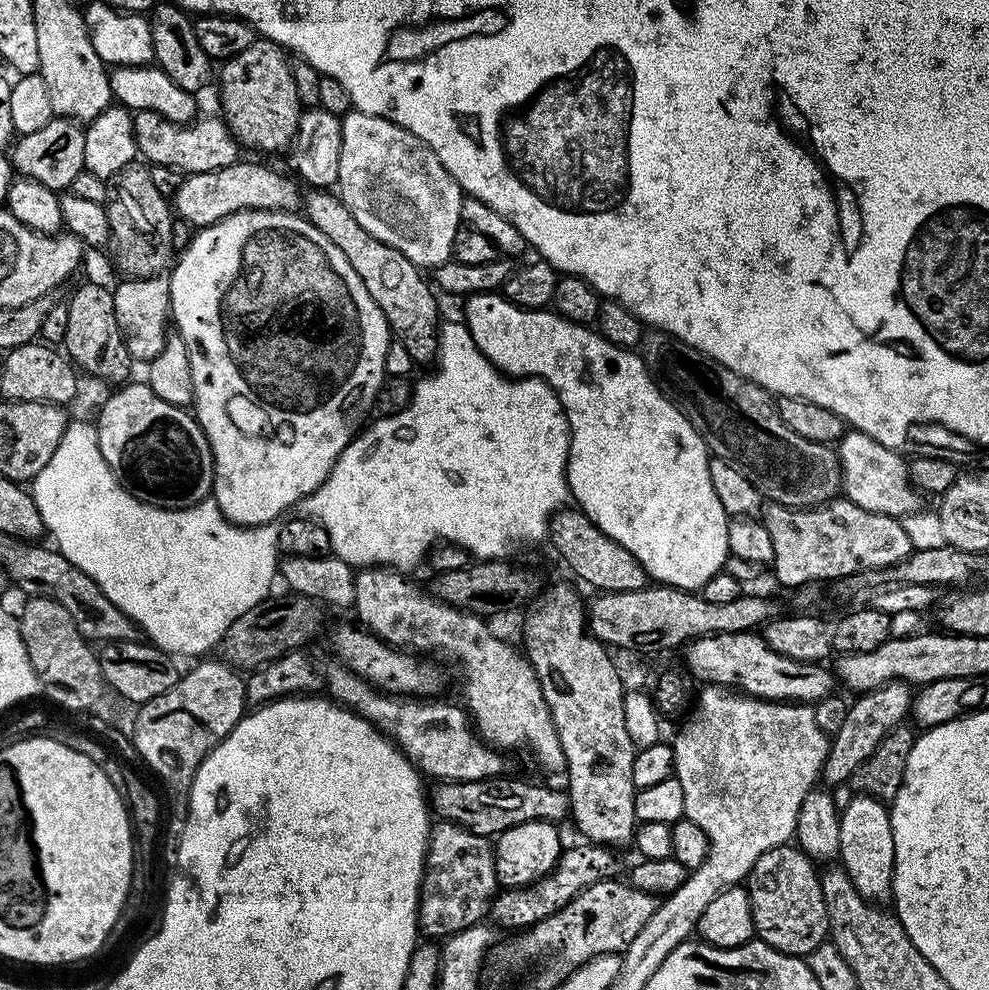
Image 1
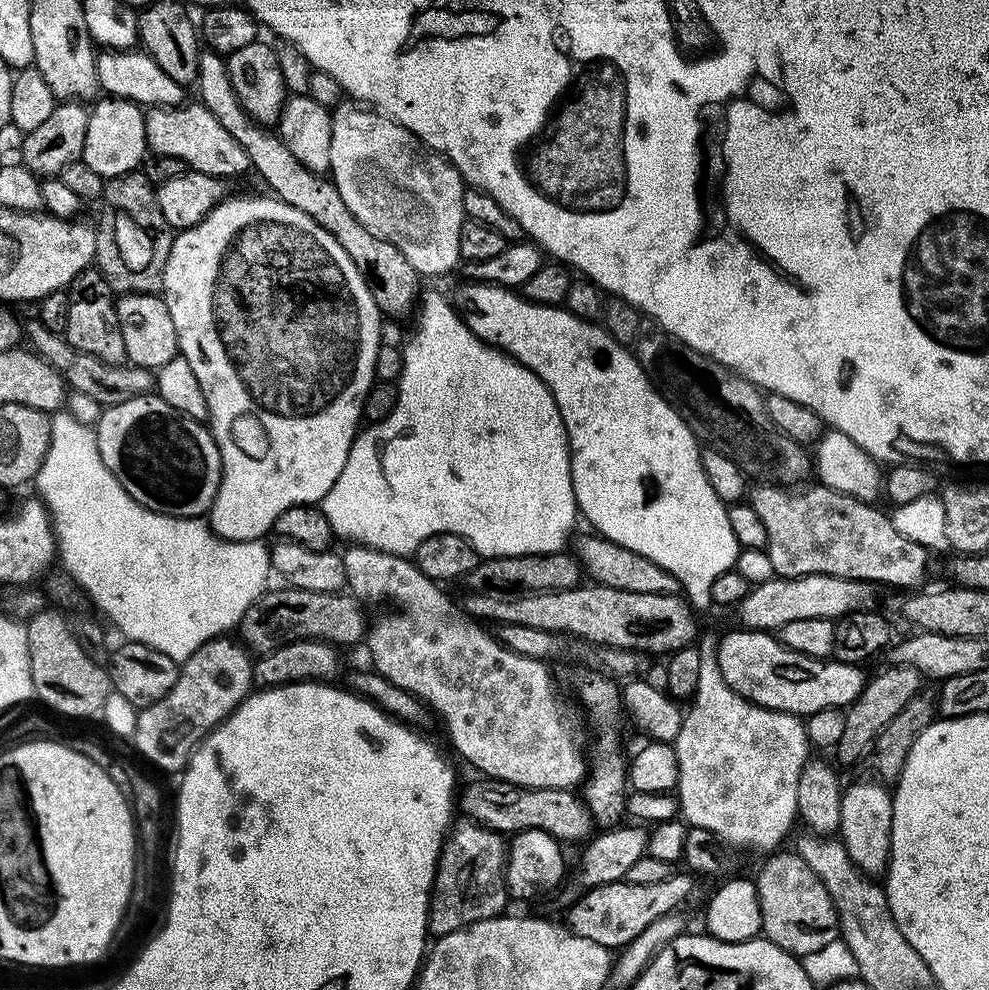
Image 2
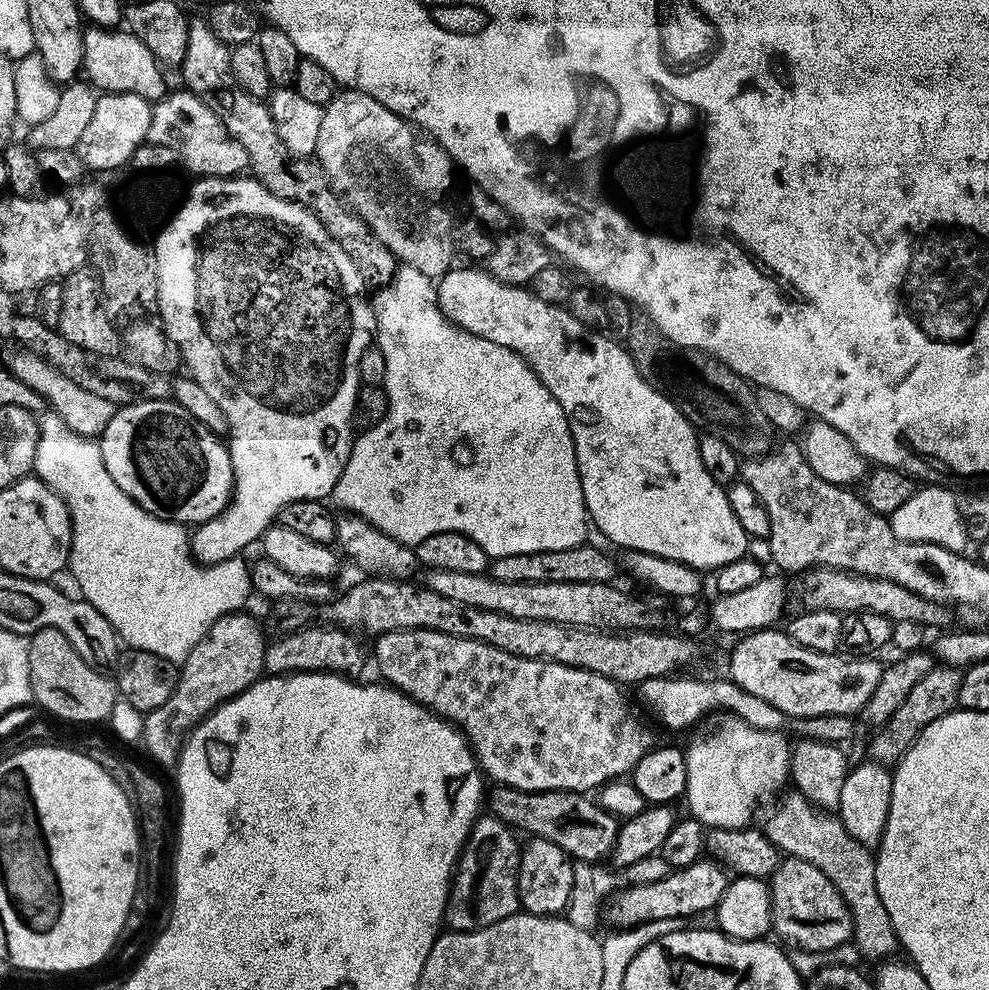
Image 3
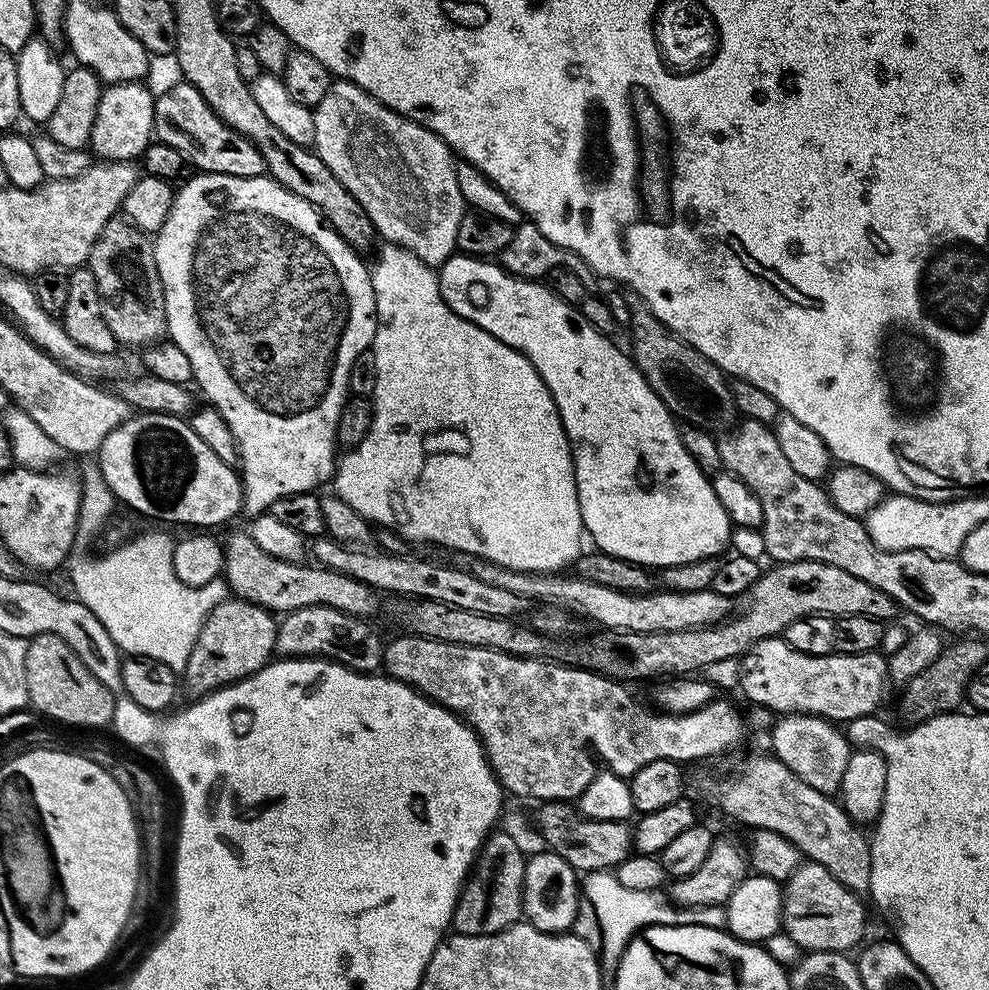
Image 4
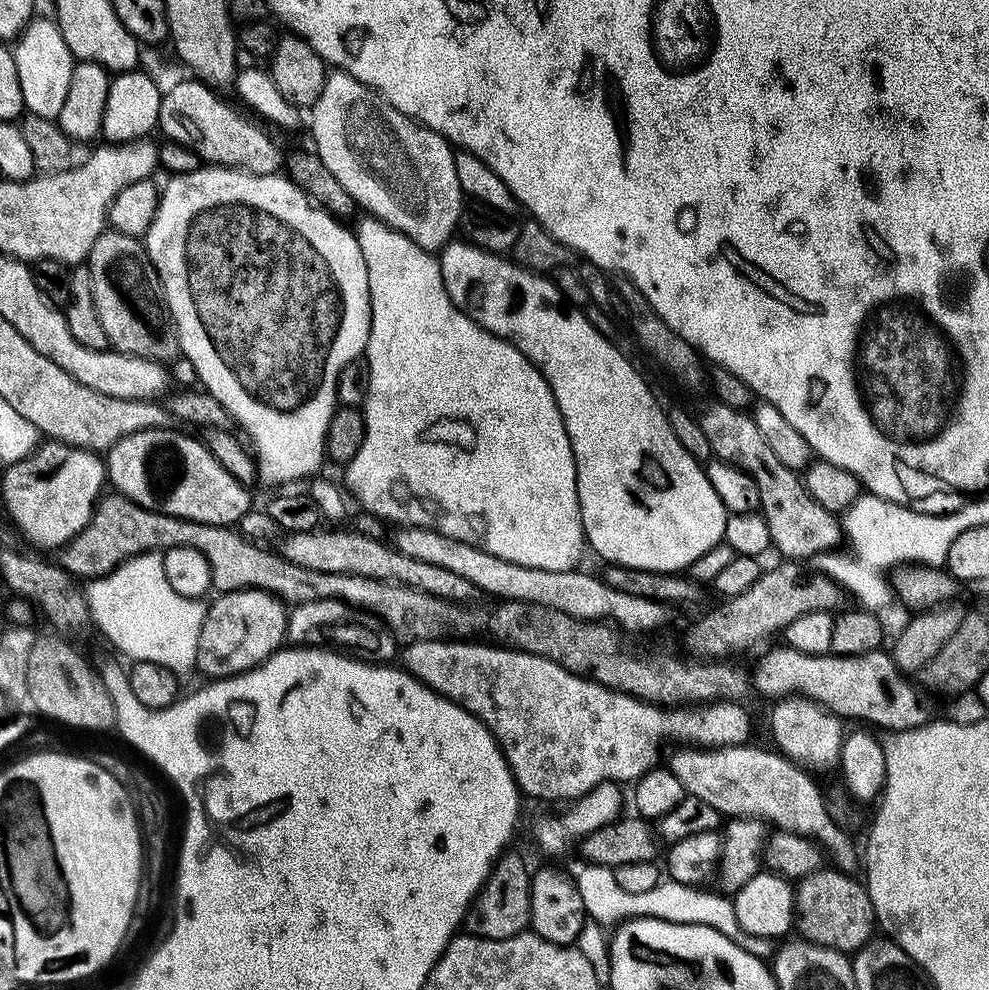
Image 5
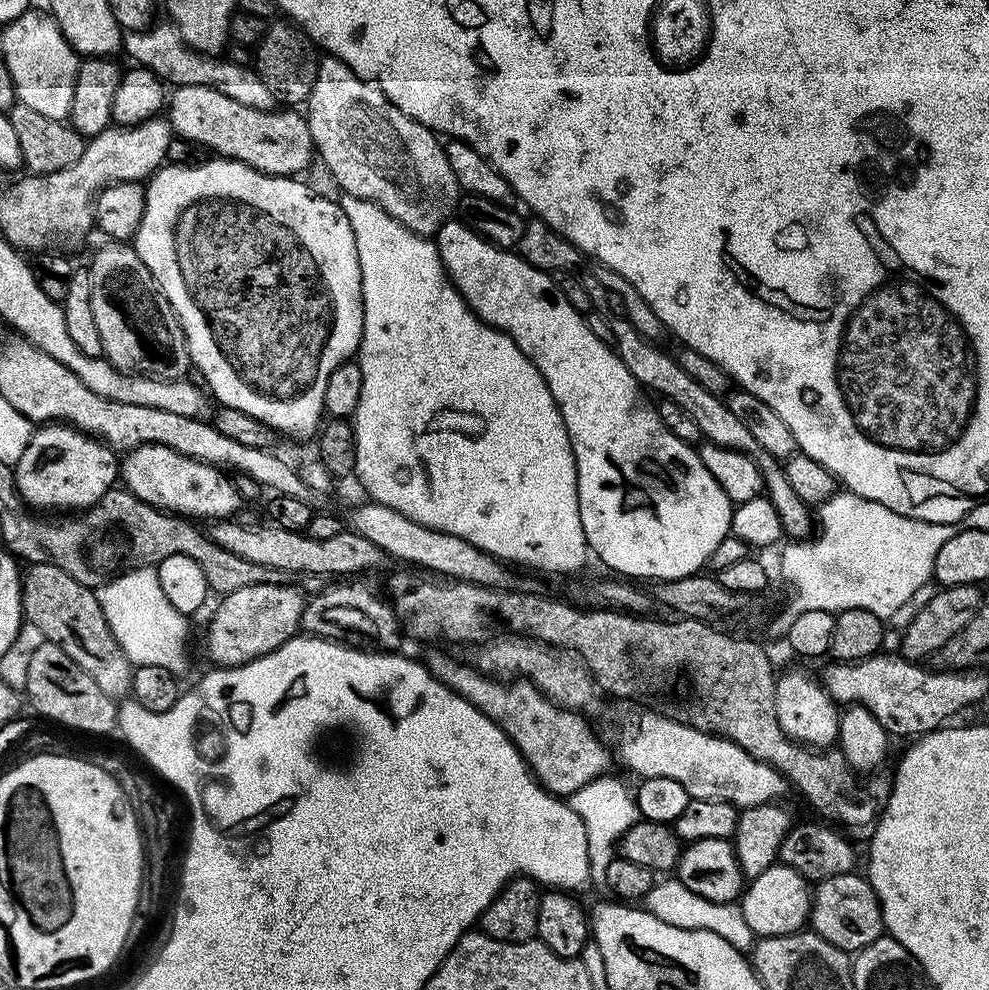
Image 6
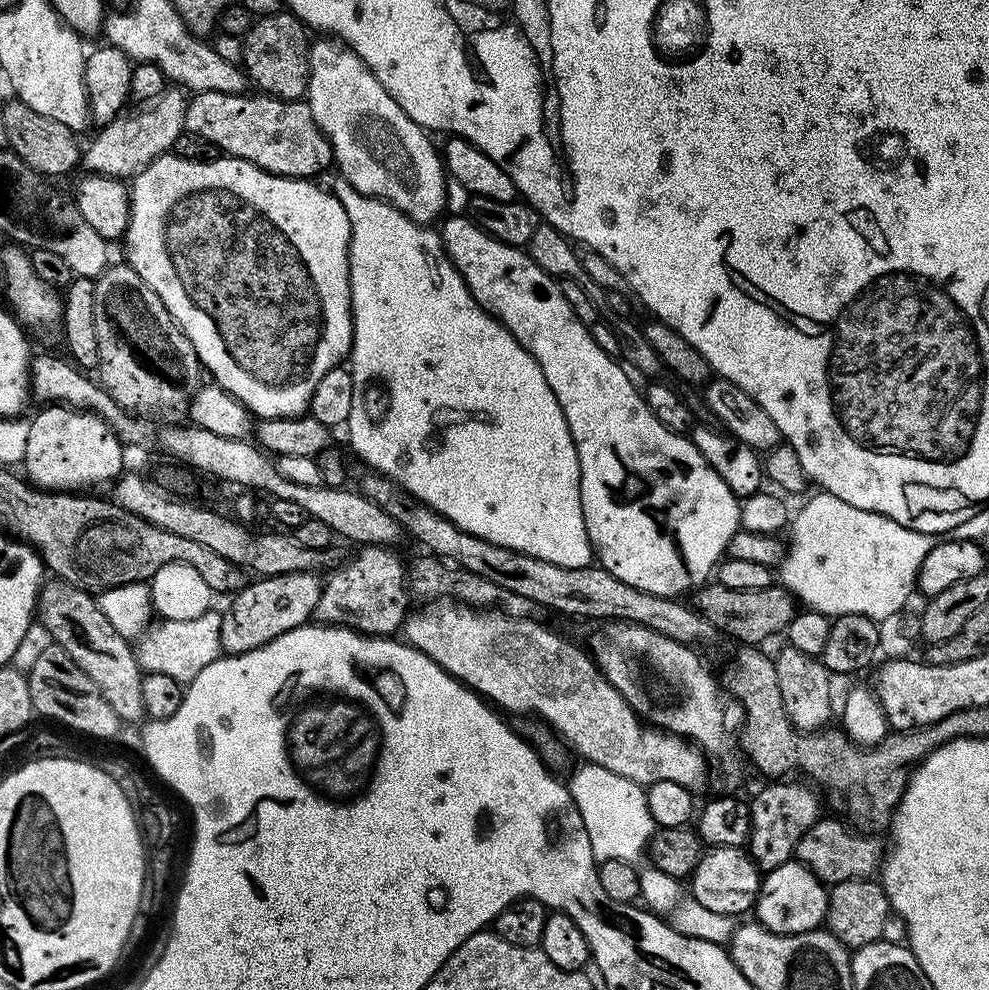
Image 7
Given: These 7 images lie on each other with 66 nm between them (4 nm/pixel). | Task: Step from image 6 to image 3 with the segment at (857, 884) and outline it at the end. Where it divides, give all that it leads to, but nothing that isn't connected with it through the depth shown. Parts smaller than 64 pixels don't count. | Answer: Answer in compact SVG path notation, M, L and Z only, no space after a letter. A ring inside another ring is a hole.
M793 856L781 859L770 878L770 891L772 932L780 935L785 945L828 954L852 940L850 910L834 882L818 866L810 866L810 862Z

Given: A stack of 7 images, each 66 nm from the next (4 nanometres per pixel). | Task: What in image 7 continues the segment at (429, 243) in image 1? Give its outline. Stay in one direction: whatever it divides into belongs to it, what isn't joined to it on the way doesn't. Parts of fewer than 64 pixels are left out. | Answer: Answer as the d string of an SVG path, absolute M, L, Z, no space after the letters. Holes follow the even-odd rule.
M320 38L309 47L308 61L306 103L330 142L339 175L362 195L387 200L415 224L431 225L444 208L446 181L444 161L437 145L432 145L433 137L390 98L382 82L347 44L335 38Z

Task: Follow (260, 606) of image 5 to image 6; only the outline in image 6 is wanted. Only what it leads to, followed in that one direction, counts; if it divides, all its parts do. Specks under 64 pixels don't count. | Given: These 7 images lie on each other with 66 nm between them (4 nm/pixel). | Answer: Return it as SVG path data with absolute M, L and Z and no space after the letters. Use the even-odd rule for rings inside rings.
M287 582L279 584L255 584L242 586L242 590L221 595L220 605L212 612L208 620L208 656L213 665L221 668L241 668L243 664L254 662L282 646L301 631L300 619L304 613L306 596L299 587L291 588Z

